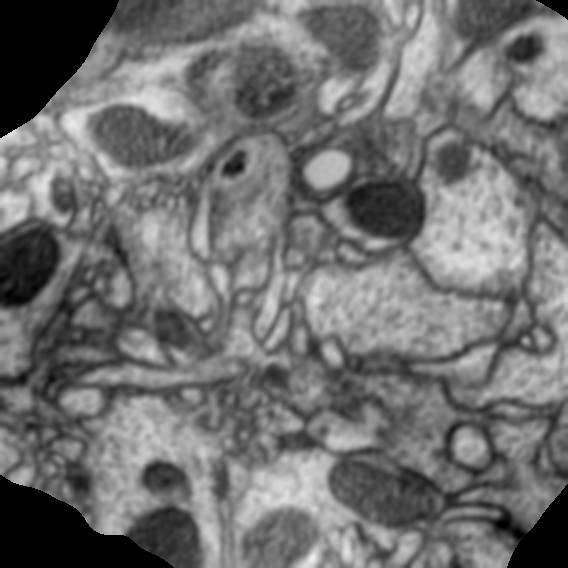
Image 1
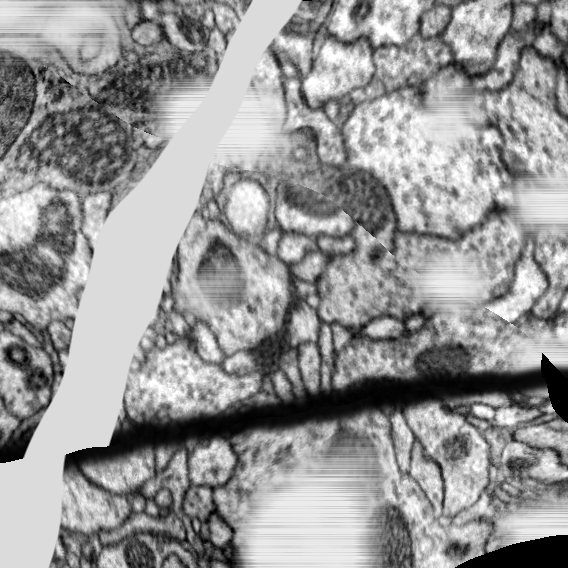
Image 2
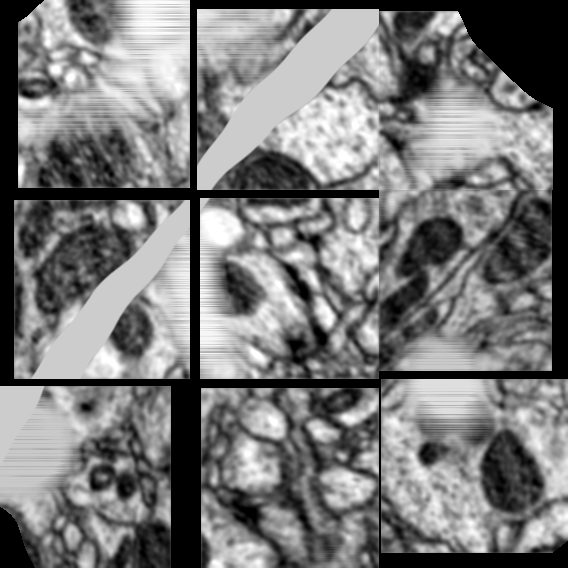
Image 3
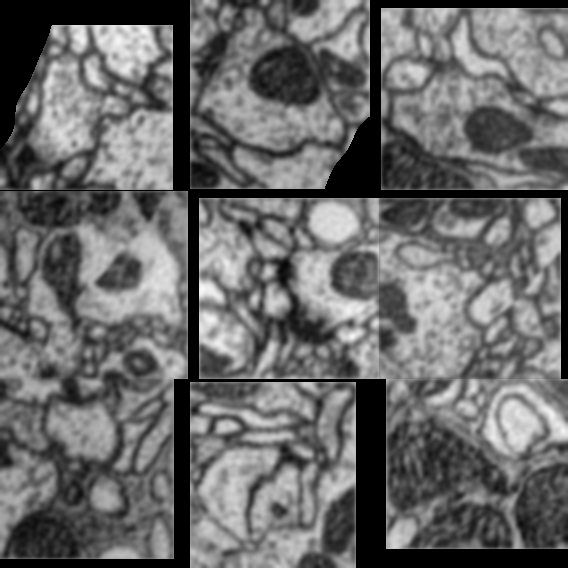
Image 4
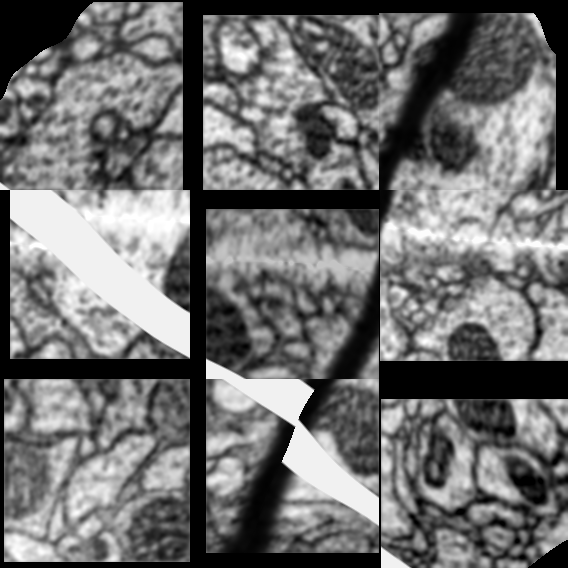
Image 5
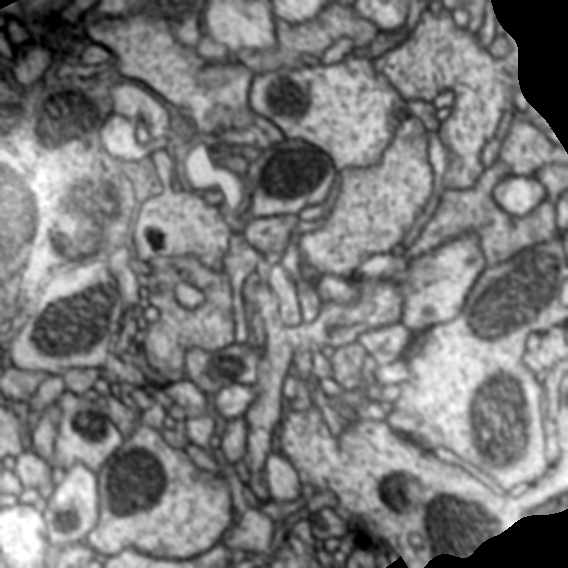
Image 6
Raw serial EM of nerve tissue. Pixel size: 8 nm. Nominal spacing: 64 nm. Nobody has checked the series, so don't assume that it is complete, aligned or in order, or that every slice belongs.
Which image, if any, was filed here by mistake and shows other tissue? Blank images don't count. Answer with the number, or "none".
none

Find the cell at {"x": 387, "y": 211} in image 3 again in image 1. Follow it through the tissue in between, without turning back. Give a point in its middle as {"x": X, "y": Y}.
{"x": 472, "y": 367}

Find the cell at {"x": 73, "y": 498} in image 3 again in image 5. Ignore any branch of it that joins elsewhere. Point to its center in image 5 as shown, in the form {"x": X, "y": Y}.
{"x": 458, "y": 450}

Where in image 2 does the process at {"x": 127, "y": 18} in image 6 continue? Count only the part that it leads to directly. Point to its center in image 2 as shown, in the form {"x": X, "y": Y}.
{"x": 263, "y": 72}

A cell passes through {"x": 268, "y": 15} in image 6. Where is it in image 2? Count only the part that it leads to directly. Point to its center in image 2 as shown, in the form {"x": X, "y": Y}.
{"x": 335, "y": 72}

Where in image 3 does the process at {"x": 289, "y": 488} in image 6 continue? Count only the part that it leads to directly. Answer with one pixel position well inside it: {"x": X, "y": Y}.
{"x": 348, "y": 489}

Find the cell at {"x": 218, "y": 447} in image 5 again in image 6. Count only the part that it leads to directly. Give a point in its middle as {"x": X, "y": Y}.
{"x": 128, "y": 99}

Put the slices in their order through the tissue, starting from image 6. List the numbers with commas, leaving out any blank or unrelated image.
6, 1, 5, 2, 4, 3

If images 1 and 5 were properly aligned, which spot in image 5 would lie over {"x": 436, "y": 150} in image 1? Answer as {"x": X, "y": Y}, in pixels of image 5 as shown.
{"x": 115, "y": 346}

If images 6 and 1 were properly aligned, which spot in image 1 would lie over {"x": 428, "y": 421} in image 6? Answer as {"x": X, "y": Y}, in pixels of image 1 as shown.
{"x": 243, "y": 483}

